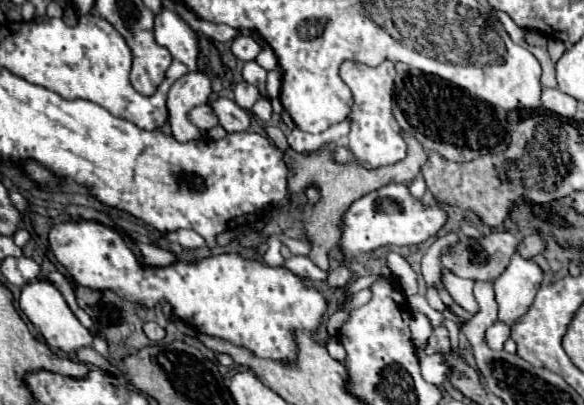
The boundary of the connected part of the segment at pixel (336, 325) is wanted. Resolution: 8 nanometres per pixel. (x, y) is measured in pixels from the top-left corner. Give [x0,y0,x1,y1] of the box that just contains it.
[327,310,347,336]

